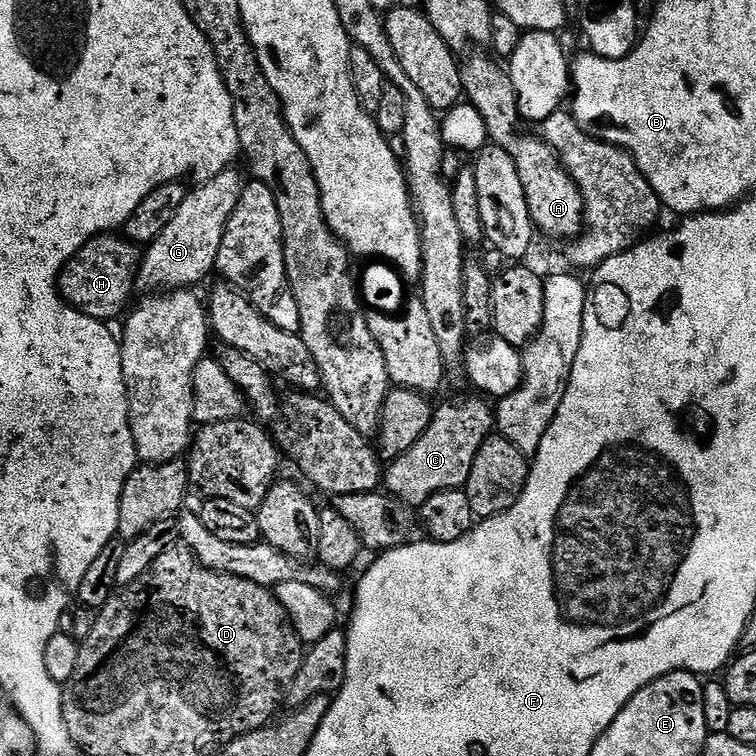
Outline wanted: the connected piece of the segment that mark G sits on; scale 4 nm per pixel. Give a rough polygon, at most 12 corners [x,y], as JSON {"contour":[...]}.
{"contour":[[245,177],[195,185],[143,249],[144,290],[188,290],[215,269]]}

